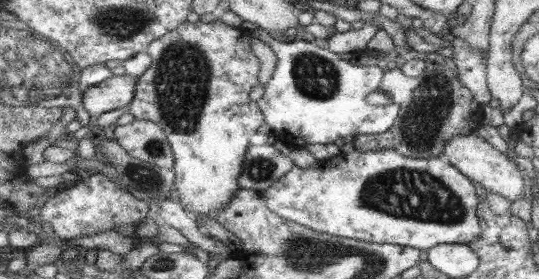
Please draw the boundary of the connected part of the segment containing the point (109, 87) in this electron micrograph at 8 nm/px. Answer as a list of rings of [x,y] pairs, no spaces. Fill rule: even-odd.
[[[129,74],[112,76],[100,85],[82,92],[84,108],[90,115],[99,116],[115,109],[128,109],[135,97],[138,77]]]

